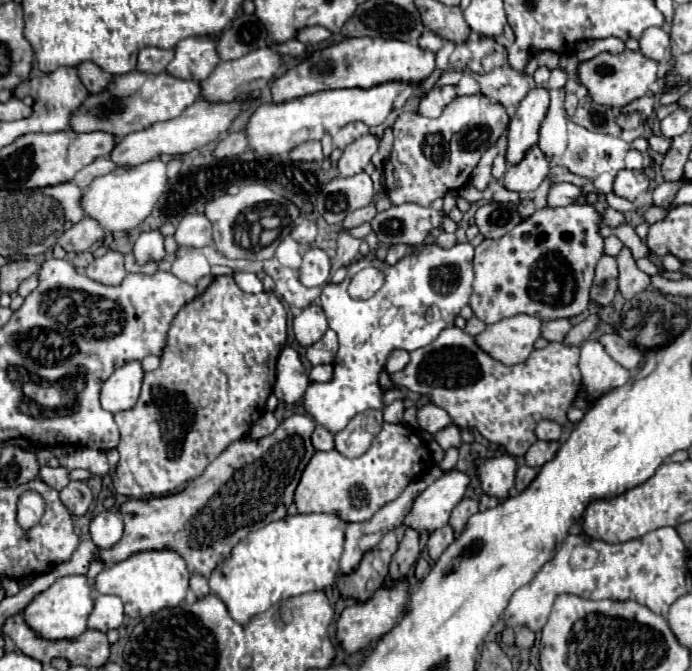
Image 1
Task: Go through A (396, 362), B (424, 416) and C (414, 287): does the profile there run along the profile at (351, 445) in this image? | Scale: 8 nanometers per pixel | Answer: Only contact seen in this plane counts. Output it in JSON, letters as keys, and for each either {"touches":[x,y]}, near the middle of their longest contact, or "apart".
{"A":"apart","B":"apart","C":{"touches":[355,415]}}

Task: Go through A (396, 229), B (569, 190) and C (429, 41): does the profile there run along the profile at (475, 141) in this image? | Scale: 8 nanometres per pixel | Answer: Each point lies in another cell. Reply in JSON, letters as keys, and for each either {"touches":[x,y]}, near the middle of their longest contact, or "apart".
{"A":{"touches":[413,203]},"B":"apart","C":"apart"}

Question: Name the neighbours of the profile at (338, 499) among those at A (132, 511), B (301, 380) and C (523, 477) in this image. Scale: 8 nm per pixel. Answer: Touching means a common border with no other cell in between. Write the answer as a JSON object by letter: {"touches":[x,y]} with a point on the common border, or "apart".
{"A":{"touches":[301,476]},"B":"apart","C":"apart"}

